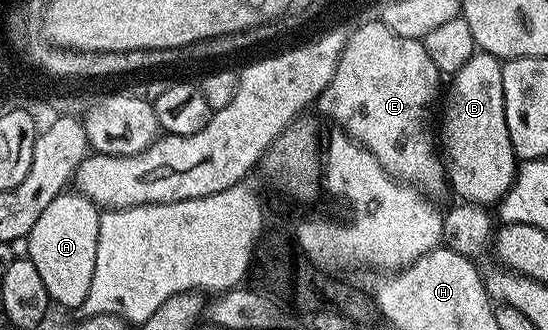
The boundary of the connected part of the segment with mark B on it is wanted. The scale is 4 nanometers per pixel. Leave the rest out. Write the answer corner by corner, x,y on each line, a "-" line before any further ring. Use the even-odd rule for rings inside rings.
476,51
467,66
457,71
450,81
451,90
445,93
447,106
443,109
443,130
440,128
437,133
446,180
451,180
459,196
456,198
473,205
494,206
511,190
517,176
515,148
509,139
505,119
503,61

